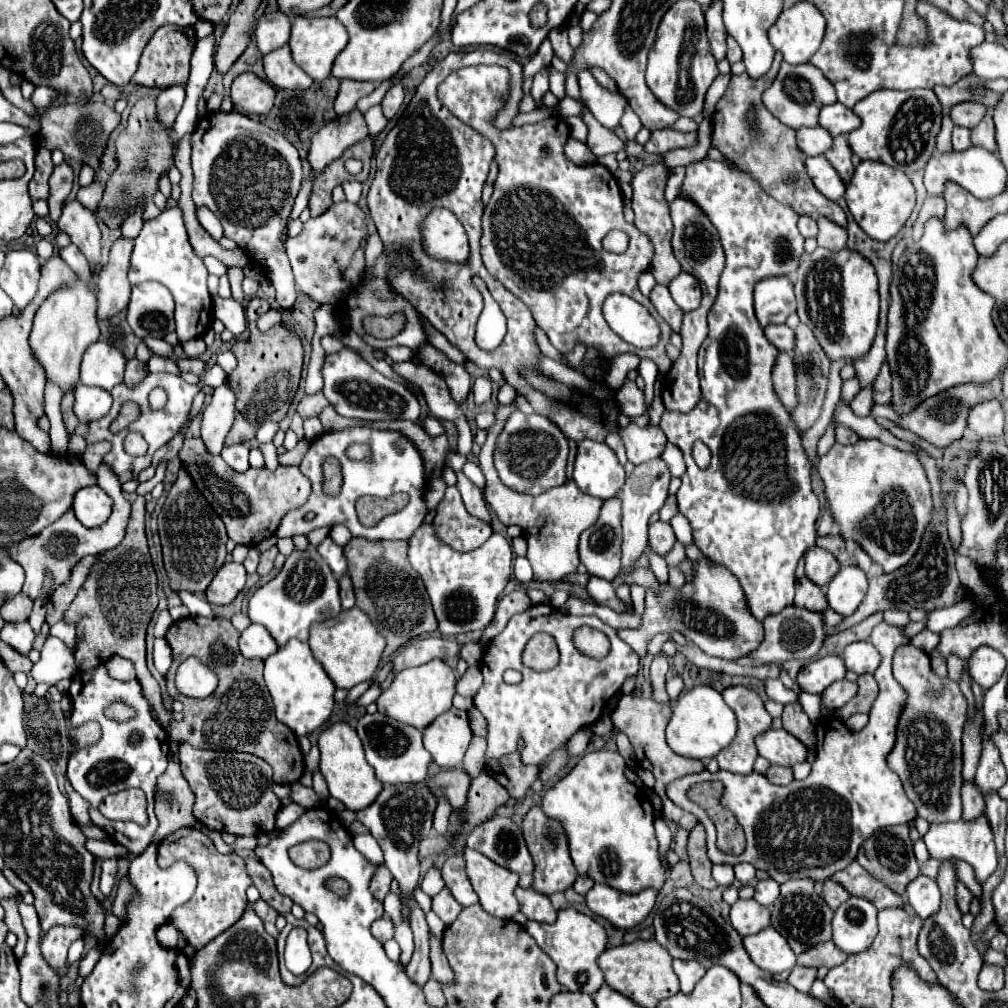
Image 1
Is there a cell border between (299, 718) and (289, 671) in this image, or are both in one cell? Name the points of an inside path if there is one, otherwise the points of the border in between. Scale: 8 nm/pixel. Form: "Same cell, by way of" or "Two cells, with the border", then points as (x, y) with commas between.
Same cell, by way of (306, 684)

